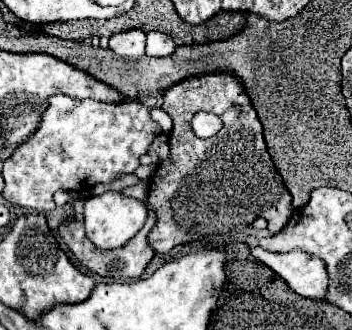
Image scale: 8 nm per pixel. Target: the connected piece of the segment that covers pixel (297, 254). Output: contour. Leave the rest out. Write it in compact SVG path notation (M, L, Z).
M252 247L250 255L280 275L286 285L298 295L324 299L326 293L326 267L314 255L306 255L302 249L292 249L288 253L272 253L262 247Z

